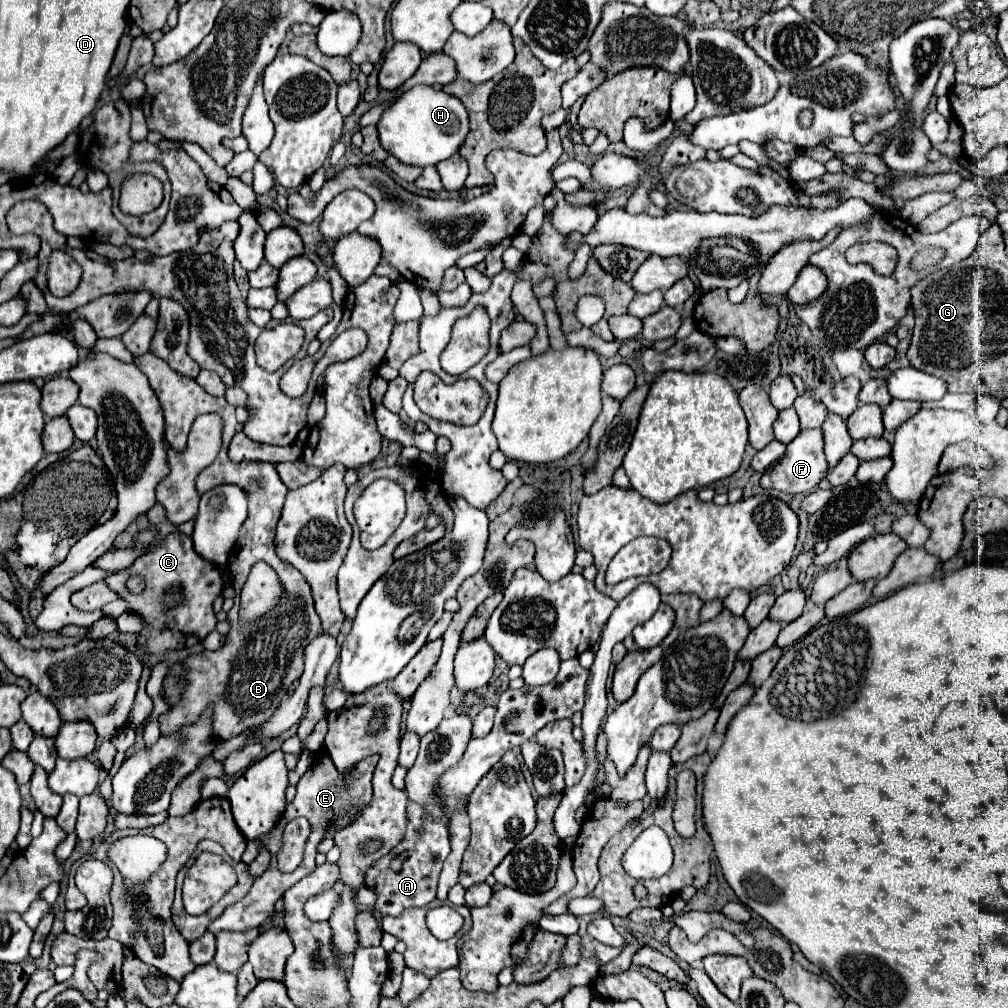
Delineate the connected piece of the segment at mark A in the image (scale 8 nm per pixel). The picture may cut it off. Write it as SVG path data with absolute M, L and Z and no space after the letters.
M408 803L408 829L404 841L386 857L374 863L366 875L366 885L378 895L376 911L380 915L400 915L406 907L428 905L436 897L436 885L442 863L450 855L450 835L444 821L434 821L426 809Z

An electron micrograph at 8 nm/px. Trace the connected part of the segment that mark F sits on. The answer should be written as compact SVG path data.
M804 429L798 433L798 437L786 445L784 457L772 465L760 479L762 489L778 489L784 493L810 493L822 477L828 473L828 463L824 457L824 441L822 441L822 429Z

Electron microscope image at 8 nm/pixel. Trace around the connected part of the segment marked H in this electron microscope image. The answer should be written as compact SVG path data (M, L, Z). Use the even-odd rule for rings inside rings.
M412 87L402 97L398 97L392 107L388 107L378 123L378 135L382 147L394 155L398 161L416 167L438 165L440 161L452 157L464 137L468 135L468 111L456 97L436 91L434 87Z

